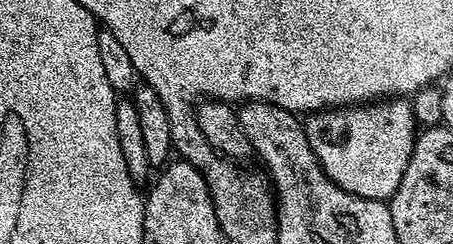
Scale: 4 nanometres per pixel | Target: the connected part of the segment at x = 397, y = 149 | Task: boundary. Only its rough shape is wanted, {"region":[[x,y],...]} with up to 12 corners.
{"region":[[409,101],[320,110],[308,144],[344,192],[389,200],[416,137]]}

